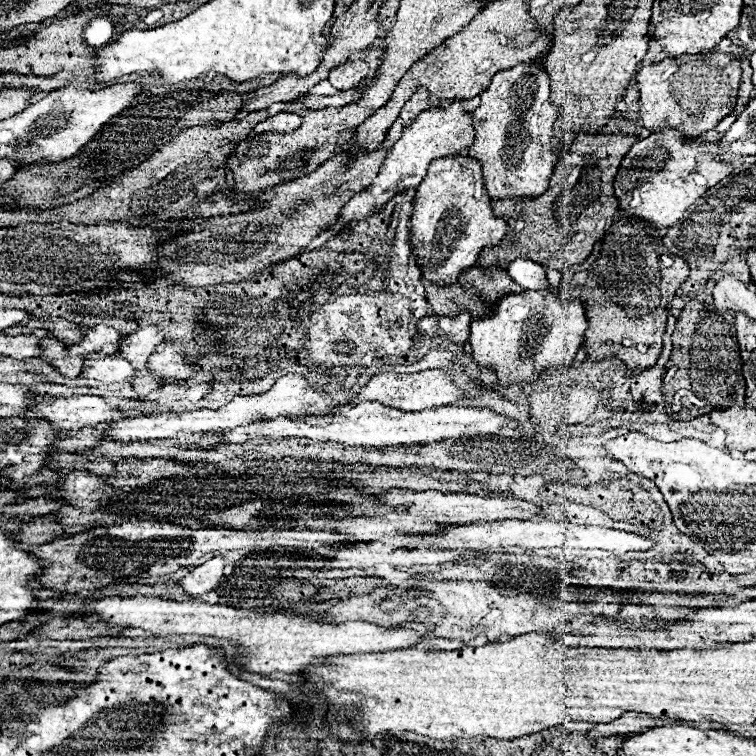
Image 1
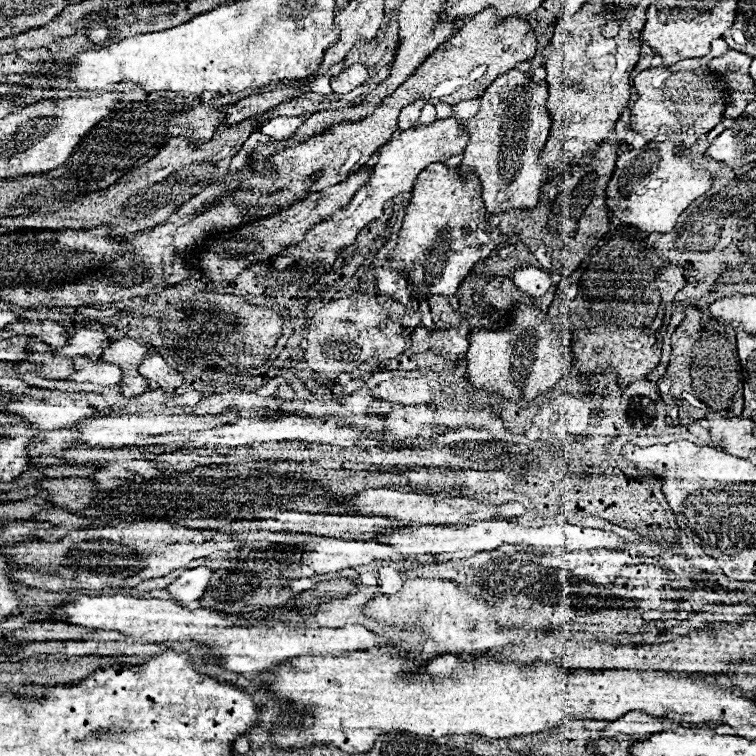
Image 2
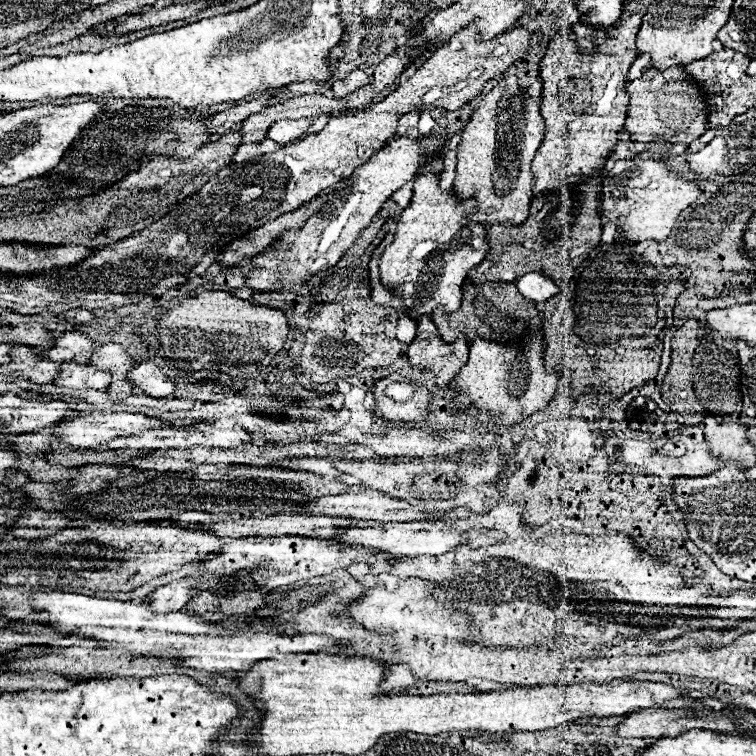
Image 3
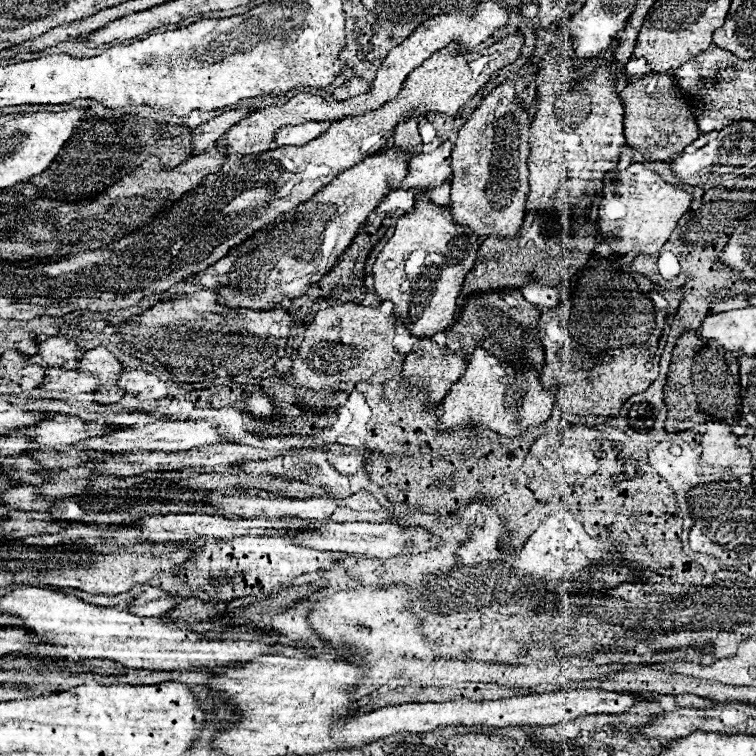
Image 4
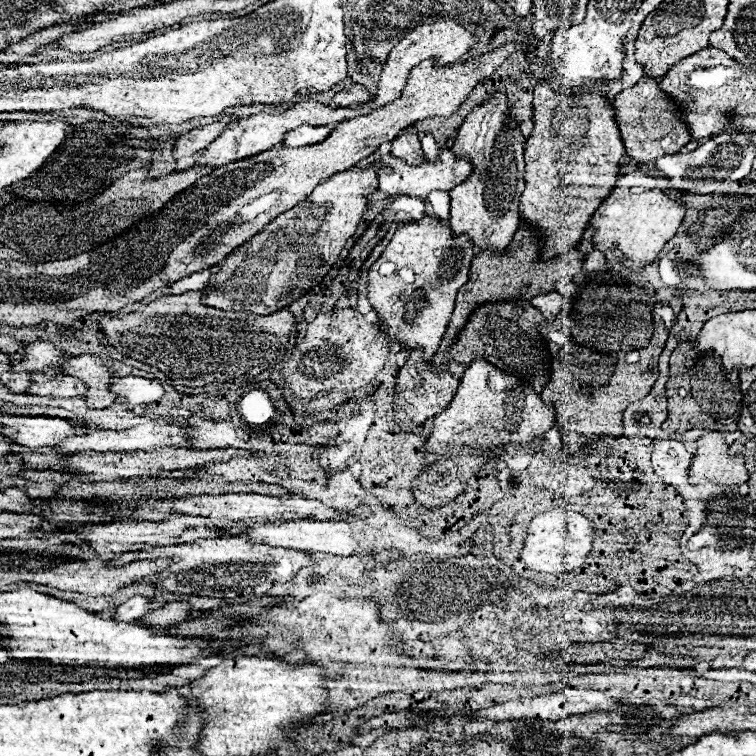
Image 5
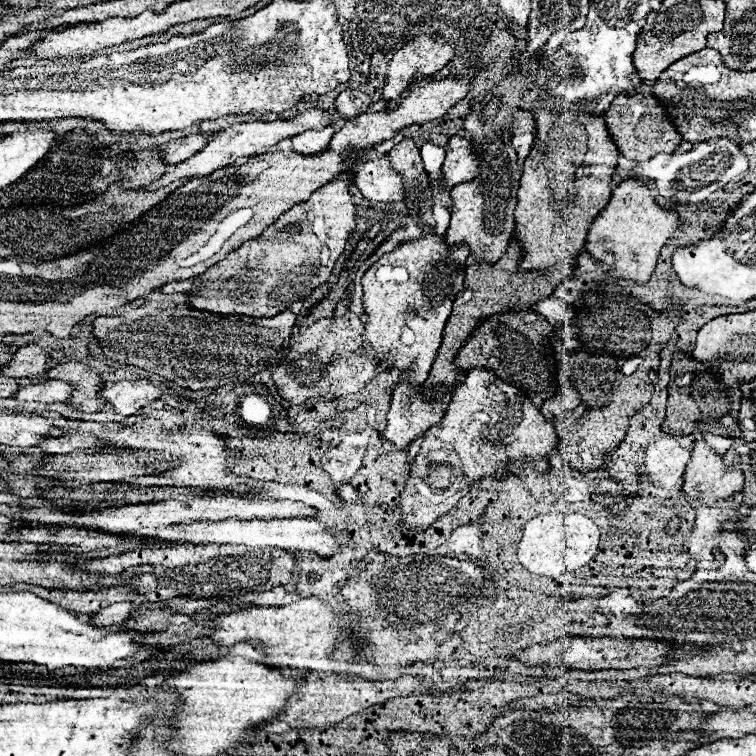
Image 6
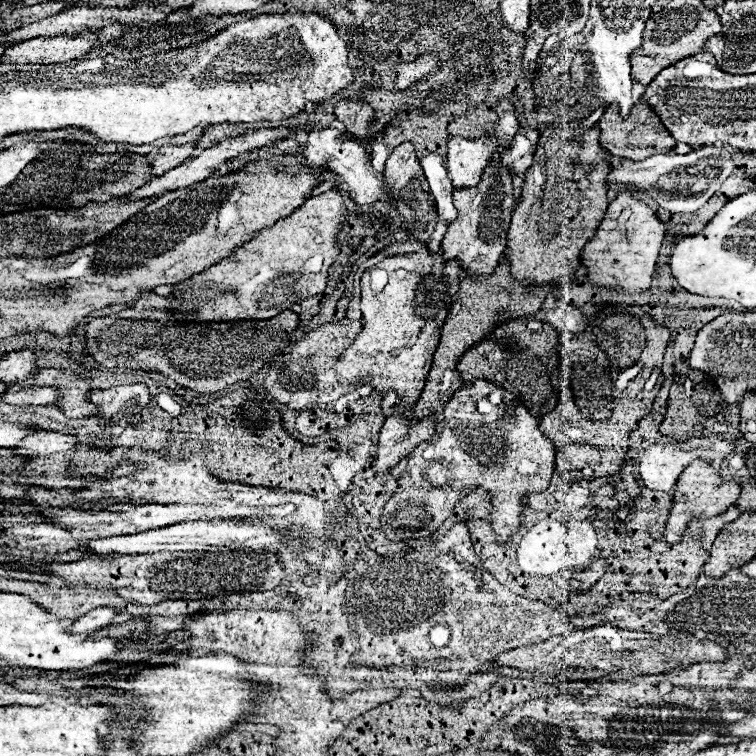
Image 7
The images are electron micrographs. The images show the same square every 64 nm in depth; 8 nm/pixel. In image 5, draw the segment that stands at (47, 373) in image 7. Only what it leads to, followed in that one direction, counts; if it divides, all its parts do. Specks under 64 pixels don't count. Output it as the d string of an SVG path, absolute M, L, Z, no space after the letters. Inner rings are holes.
M84 354L64 362L62 374L76 376L88 384L88 392L84 394L88 408L108 408L117 398L109 389L112 370L98 354Z

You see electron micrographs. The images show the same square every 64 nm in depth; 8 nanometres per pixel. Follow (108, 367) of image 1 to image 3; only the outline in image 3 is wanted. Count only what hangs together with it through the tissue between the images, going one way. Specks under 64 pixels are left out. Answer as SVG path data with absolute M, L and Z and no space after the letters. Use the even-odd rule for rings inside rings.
M68 362L62 366L62 374L54 380L58 386L66 388L96 388L106 390L112 384L112 374L106 370L98 370L90 364Z

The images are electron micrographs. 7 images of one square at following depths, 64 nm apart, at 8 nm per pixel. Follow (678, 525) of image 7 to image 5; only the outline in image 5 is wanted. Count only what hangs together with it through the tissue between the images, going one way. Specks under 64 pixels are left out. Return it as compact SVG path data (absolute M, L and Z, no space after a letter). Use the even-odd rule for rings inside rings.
M709 431L697 441L697 451L690 466L689 482L693 485L712 482L724 491L739 486L749 478L744 457L730 454L724 433Z

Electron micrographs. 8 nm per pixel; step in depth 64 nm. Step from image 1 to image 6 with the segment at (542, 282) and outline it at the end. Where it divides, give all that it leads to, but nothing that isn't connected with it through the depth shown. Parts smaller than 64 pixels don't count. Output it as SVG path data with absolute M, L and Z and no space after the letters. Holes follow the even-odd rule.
M548 296L536 302L536 312L542 314L552 326L562 326L572 316L572 308L566 302L562 302L558 296Z

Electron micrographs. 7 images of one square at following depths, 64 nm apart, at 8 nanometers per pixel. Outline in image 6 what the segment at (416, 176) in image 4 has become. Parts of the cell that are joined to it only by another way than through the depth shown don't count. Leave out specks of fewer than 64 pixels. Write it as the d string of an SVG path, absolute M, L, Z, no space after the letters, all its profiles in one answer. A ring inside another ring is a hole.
M454 136L448 142L446 158L442 164L442 182L450 190L456 184L470 182L478 176L478 164L480 158L474 150L470 150L470 142L462 140L460 136ZM366 150L358 160L350 164L350 170L356 168L366 158L370 160L352 174L358 192L370 202L402 200L406 196L404 178L392 168L392 162L388 156L378 158L374 150Z

